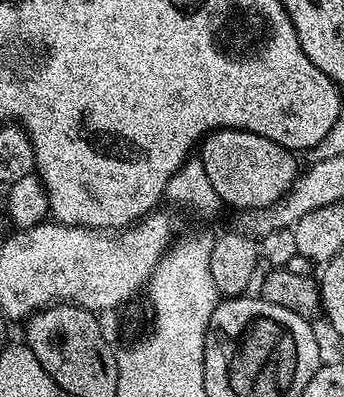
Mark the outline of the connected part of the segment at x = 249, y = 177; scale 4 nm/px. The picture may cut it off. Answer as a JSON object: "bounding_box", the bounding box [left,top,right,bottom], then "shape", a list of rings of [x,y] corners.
{"bounding_box":[198,129,298,209],"shape":[[[216,129],[208,134],[198,146],[198,156],[202,167],[206,167],[206,176],[210,178],[210,184],[214,191],[218,191],[221,202],[232,209],[265,209],[276,205],[282,195],[290,191],[290,187],[296,182],[298,168],[296,169],[297,154],[291,149],[283,149],[278,143],[266,139],[257,133],[247,133],[245,129]]]}

